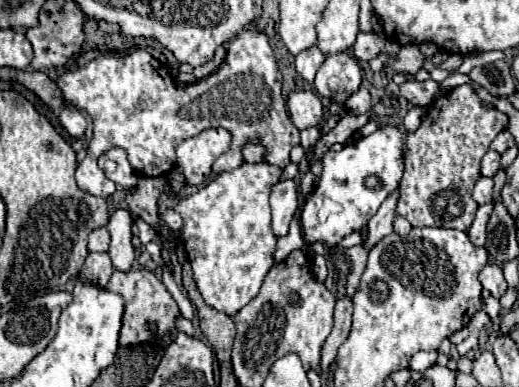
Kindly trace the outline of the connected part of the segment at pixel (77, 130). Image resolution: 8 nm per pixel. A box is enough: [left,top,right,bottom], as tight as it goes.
[59,107,87,137]

